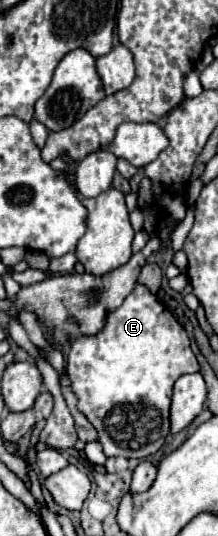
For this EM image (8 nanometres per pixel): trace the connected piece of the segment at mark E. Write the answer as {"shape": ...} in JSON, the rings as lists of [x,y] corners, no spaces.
{"shape":[[[136,284],[124,304],[106,314],[104,328],[94,336],[78,336],[68,354],[68,376],[78,398],[78,408],[86,414],[98,432],[98,442],[106,456],[124,456],[144,460],[158,452],[170,434],[170,398],[172,386],[182,374],[198,372],[200,366],[190,348],[186,330],[168,308],[142,284]]]}

